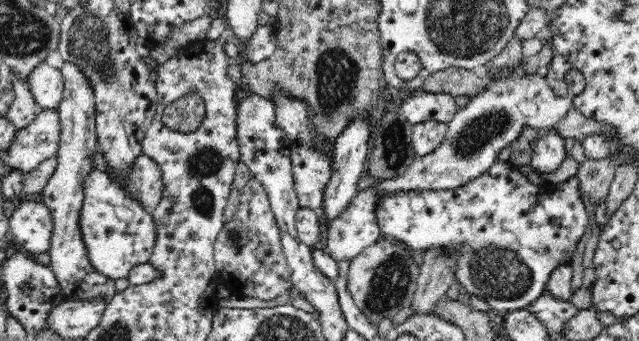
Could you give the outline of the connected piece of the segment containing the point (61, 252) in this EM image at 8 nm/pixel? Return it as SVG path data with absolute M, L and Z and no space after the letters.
M63 63L60 72L64 91L63 99L57 107L61 122L61 137L56 153L58 164L42 190L45 198L43 203L51 210L53 226L55 226L49 249L50 265L61 284L61 290L66 299L75 301L98 297L109 303L118 292L115 280L101 274L93 266L81 235L81 224L79 224L81 207L85 201L85 177L95 170L93 159L99 148L95 123L95 98L89 82L76 65Z

